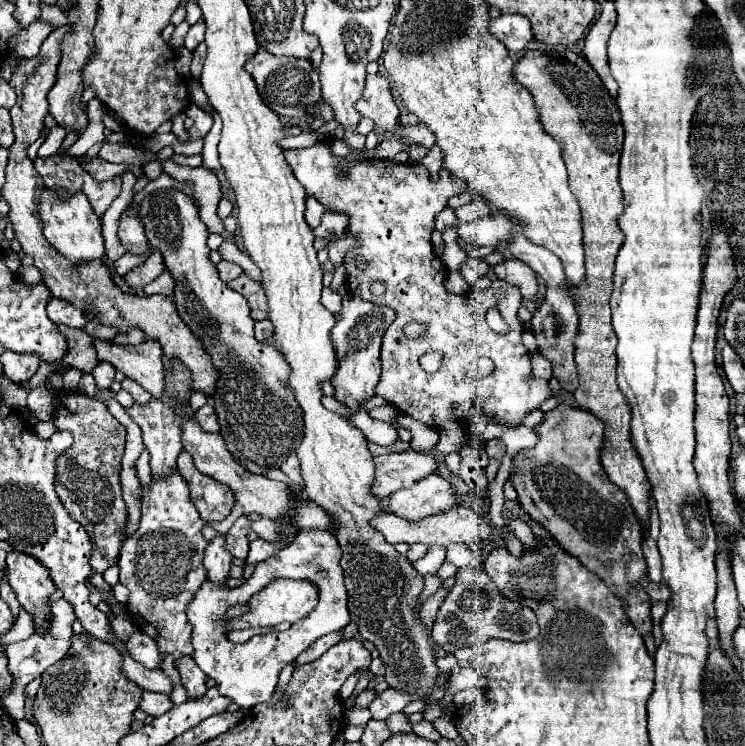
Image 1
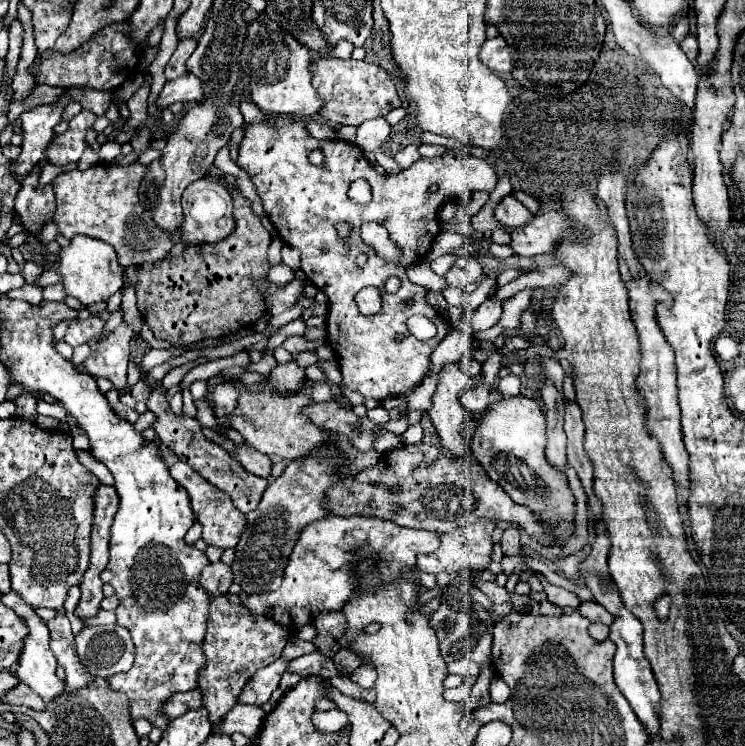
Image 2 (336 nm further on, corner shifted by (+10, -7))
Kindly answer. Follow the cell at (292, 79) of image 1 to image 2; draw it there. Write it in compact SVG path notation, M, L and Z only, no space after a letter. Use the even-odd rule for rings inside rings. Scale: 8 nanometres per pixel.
M185 72L183 76L167 82L157 98L157 104L161 108L167 108L173 102L185 102L185 104L199 104L205 100L205 92L201 86L201 80L191 74Z

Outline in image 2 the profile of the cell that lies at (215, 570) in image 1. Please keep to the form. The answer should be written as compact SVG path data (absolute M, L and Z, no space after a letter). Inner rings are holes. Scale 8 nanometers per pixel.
M227 594L213 596L209 602L207 634L201 642L205 654L205 666L199 672L199 688L203 690L203 706L209 710L209 720L215 724L237 702L241 688L259 668L269 666L281 656L281 650L289 642L289 632L265 616L253 616L245 606L231 604Z

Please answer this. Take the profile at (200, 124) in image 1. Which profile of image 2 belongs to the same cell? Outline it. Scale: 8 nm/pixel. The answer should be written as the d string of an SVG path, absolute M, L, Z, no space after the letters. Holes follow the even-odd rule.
M139 162L127 166L95 164L87 170L75 168L71 172L59 174L53 180L57 208L51 222L57 224L59 234L65 236L67 240L75 234L83 234L111 244L123 268L131 264L157 262L165 258L173 244L169 236L165 236L165 232L161 232L153 224L153 220L149 220L149 214L143 216L143 206L139 204L137 198L139 182L143 180L145 174L147 166Z

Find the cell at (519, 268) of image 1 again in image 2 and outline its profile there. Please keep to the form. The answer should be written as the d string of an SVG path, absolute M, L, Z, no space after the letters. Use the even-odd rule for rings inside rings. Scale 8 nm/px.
M489 296L473 316L473 330L479 332L495 326L501 318L501 312L503 312L503 302L497 296Z

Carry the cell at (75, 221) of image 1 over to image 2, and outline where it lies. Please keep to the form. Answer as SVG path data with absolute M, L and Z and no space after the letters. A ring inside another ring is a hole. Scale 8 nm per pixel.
M81 234L73 236L71 244L67 248L61 248L57 260L51 264L55 266L55 272L63 278L65 292L69 296L75 296L85 306L99 300L107 300L111 294L115 294L123 286L123 278L121 278L123 268L119 266L117 254L113 252L113 248L109 248L109 244L101 244L99 240L93 240Z

